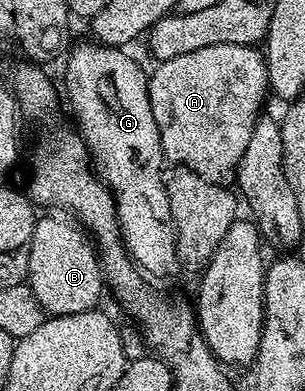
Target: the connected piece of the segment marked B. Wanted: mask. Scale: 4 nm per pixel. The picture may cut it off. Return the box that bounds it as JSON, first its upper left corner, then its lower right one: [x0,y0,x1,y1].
[26,213,104,316]

